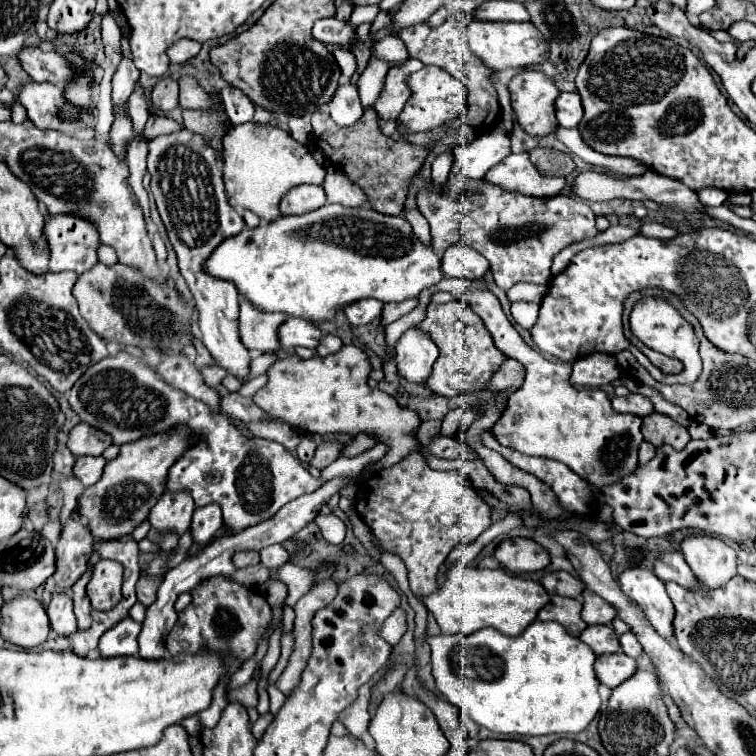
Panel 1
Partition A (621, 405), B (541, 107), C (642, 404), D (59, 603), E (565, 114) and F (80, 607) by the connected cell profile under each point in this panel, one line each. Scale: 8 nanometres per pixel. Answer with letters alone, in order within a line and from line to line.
A C
B
D
E
F

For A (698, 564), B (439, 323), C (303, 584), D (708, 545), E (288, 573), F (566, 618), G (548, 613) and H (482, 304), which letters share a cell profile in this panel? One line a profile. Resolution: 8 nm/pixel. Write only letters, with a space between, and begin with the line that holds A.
A D
B
C E
F G
H

